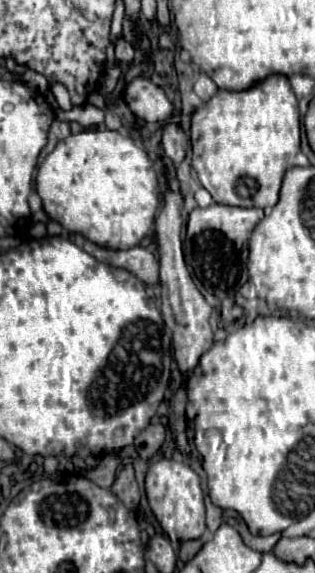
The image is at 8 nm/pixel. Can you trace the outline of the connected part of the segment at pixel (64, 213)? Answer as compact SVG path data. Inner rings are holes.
M125 127L116 131L89 129L59 141L57 147L39 165L35 183L37 193L43 201L43 209L51 219L59 221L67 231L81 233L89 241L107 249L135 247L153 225L161 195L153 161L149 159L141 143L133 139Z

